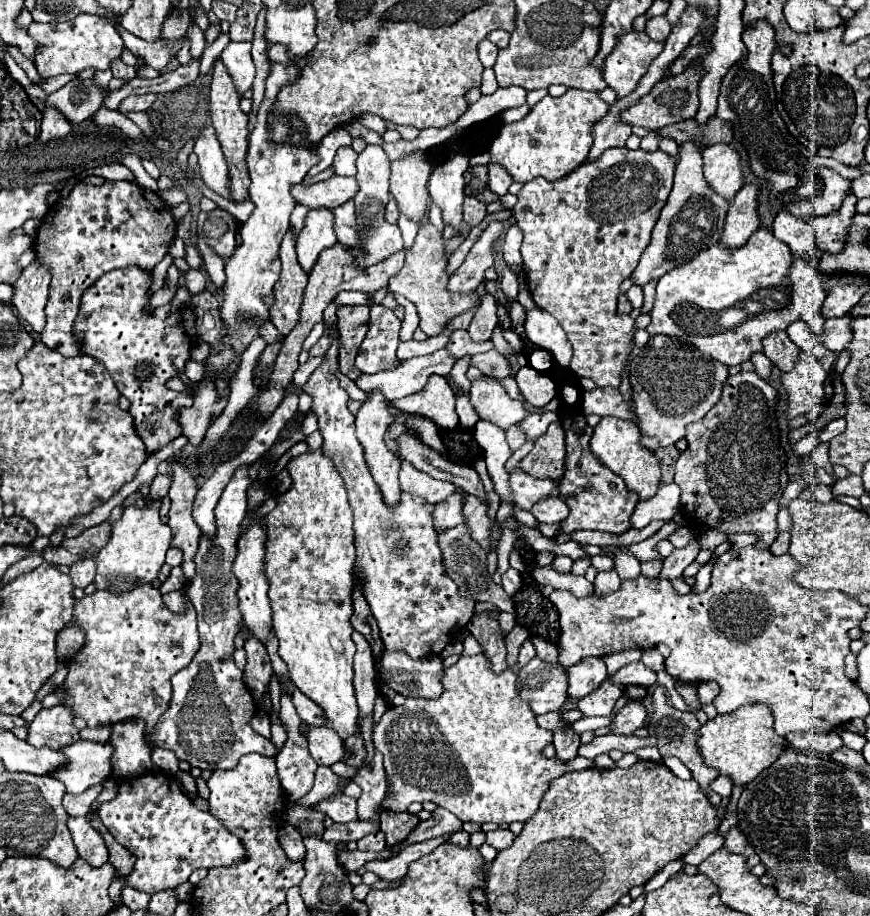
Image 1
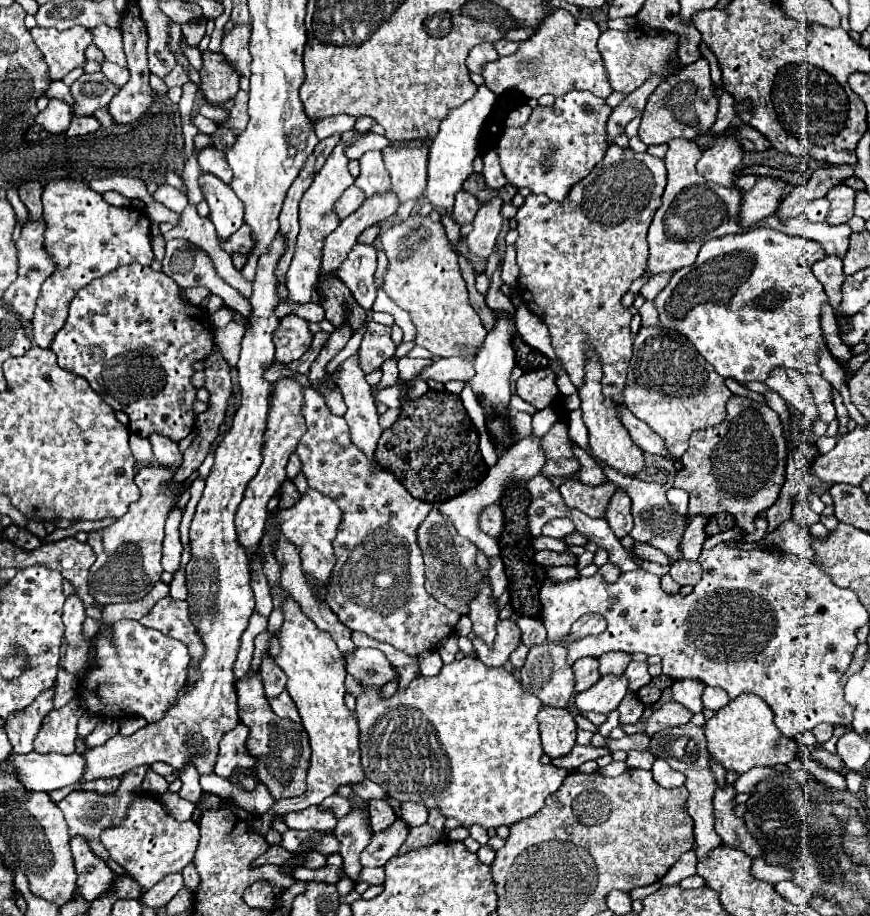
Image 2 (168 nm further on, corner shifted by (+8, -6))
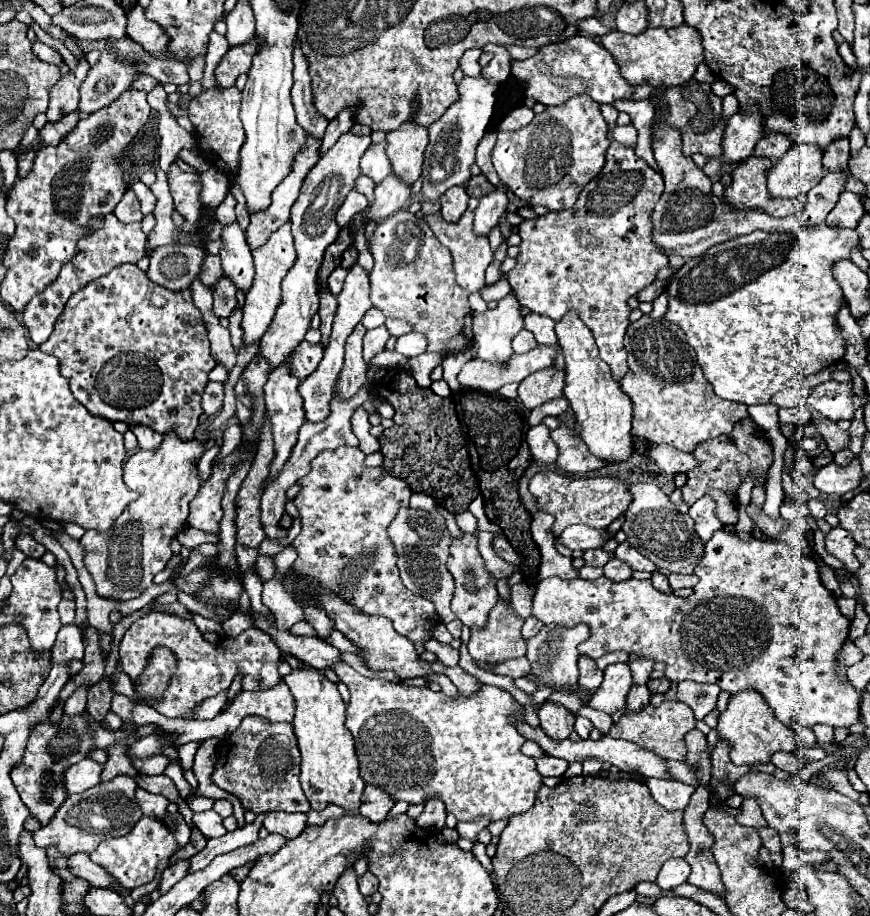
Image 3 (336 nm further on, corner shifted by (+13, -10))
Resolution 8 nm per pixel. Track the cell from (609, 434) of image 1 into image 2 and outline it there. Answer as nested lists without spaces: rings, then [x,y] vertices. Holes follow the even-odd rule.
[[[589,352],[589,364],[585,366],[585,384],[579,388],[579,398],[581,398],[581,412],[583,412],[583,422],[589,430],[589,450],[595,454],[597,460],[601,460],[605,466],[615,468],[617,472],[625,476],[637,476],[645,468],[643,452],[641,448],[631,440],[629,432],[623,428],[615,414],[615,404],[611,398],[605,398],[601,394],[601,364],[597,364],[597,356]]]

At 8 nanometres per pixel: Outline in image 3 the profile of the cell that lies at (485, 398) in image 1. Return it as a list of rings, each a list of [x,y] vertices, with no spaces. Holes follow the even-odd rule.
[[[514,292],[498,300],[494,310],[474,316],[474,340],[478,342],[476,358],[488,362],[506,362],[512,352],[512,338],[524,328],[520,302]]]

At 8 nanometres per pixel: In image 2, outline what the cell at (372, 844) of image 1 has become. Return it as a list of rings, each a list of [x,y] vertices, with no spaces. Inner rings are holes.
[[[397,820],[385,832],[373,834],[369,846],[361,852],[361,864],[363,866],[383,866],[389,858],[397,854],[397,850],[407,838],[407,832],[409,832],[407,826],[401,820]]]

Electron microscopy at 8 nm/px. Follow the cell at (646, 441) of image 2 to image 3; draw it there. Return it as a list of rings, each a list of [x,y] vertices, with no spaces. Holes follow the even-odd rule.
[[[652,444],[646,456],[652,458],[668,474],[688,474],[698,466],[698,460],[692,454],[670,448],[668,444]]]

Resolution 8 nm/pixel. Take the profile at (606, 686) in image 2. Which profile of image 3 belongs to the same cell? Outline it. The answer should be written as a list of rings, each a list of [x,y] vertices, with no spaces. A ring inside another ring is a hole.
[[[610,664],[604,670],[604,682],[592,694],[588,706],[606,714],[614,714],[626,704],[626,694],[632,684],[632,672],[628,664]]]

